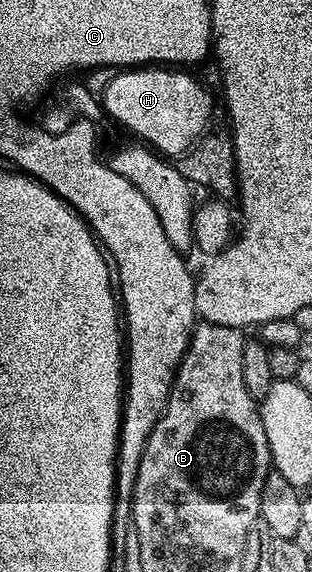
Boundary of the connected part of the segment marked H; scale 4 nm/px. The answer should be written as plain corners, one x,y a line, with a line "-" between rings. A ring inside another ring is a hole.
139,67
134,74
116,79
108,89
108,109
120,115
121,128
138,135
166,157
179,157
195,146
208,130
212,95
192,75
172,67

